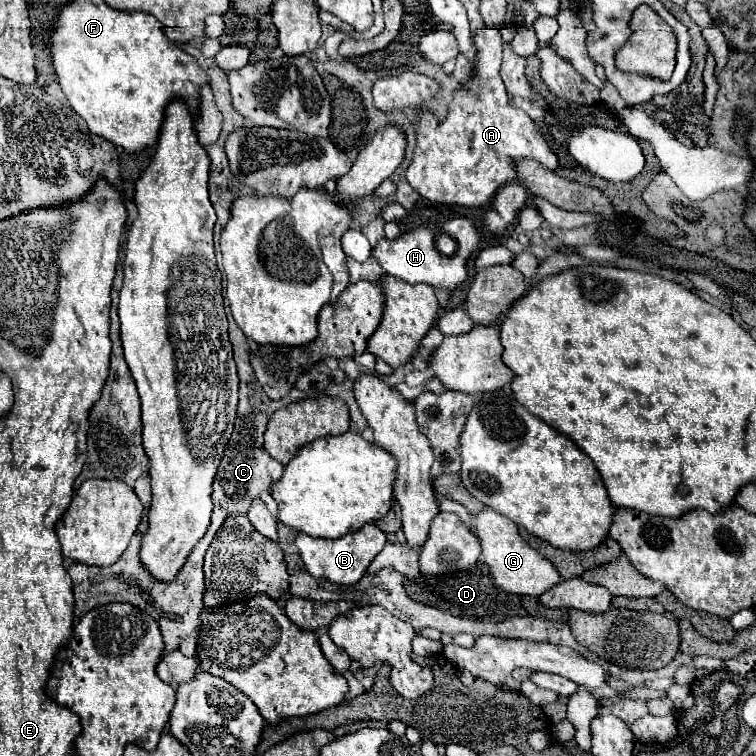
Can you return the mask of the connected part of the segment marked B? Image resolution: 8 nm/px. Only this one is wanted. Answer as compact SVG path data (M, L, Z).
M365 524L363 528L349 532L341 538L337 538L337 540L313 538L313 536L307 536L307 534L301 534L301 532L295 538L299 554L301 554L301 558L307 566L307 572L315 578L327 578L327 580L341 584L341 586L357 584L365 576L373 558L383 550L385 542L387 542L385 532L379 530L375 524Z

